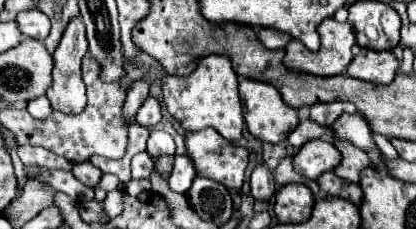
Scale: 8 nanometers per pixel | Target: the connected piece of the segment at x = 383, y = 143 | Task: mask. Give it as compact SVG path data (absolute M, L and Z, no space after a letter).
M373 133L373 139L384 157L389 159L397 159L399 157L396 149L385 136Z

